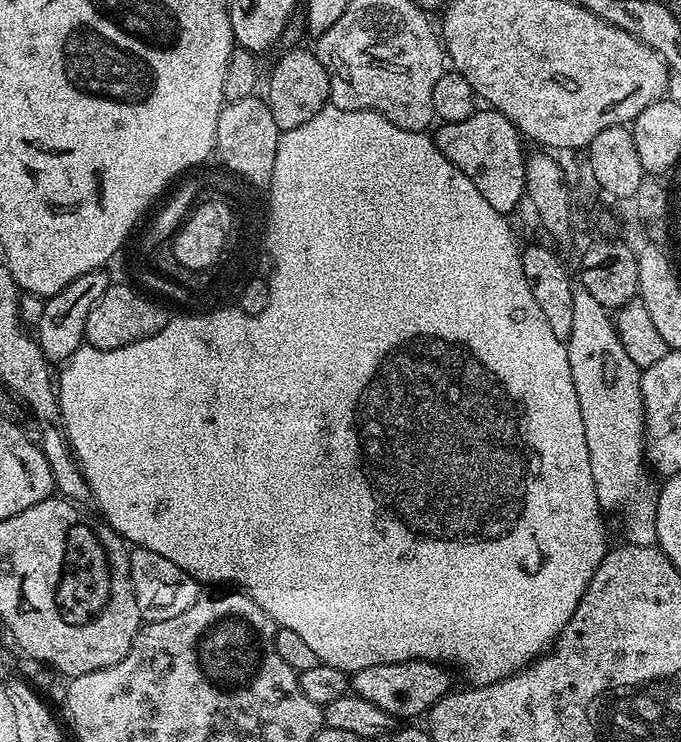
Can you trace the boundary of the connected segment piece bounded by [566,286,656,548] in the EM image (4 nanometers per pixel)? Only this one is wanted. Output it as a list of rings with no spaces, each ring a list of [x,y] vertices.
[[[579,286],[573,287],[574,323],[570,329],[568,357],[570,374],[574,378],[574,390],[578,394],[578,406],[582,410],[582,426],[586,430],[586,450],[590,450],[590,474],[594,474],[594,494],[601,509],[620,508],[624,515],[623,539],[634,546],[653,547],[656,544],[656,496],[648,489],[646,457],[644,454],[644,403],[640,389],[642,371],[622,350],[622,342],[616,333],[616,325],[609,309],[596,301]]]

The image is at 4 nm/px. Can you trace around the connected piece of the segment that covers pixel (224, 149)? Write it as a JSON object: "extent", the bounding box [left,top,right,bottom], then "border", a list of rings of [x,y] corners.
{"extent":[215,94,280,184],"border":[[[245,94],[231,102],[225,103],[220,112],[216,127],[215,151],[220,152],[223,165],[232,164],[233,168],[244,171],[258,184],[268,180],[272,171],[272,156],[276,143],[280,142],[280,128],[274,122],[274,114],[270,114],[267,103],[256,94]]]}

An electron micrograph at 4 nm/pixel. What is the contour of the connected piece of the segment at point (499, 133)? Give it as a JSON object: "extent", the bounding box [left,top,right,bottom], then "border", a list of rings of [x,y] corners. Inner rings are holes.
{"extent":[434,110,525,217],"border":[[[478,110],[470,118],[453,124],[441,123],[435,129],[434,139],[438,150],[478,186],[478,194],[498,210],[498,214],[507,217],[525,199],[524,191],[524,152],[525,141],[520,131],[508,121],[501,112]]]}

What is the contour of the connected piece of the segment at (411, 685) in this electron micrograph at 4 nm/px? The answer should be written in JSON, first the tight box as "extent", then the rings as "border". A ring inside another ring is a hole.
{"extent":[350,660,453,718],"border":[[[407,660],[406,662],[390,662],[378,666],[366,666],[362,670],[351,673],[350,688],[366,702],[374,702],[378,710],[386,710],[394,718],[400,716],[423,717],[429,708],[437,704],[453,687],[448,677],[449,669],[431,660]]]}

